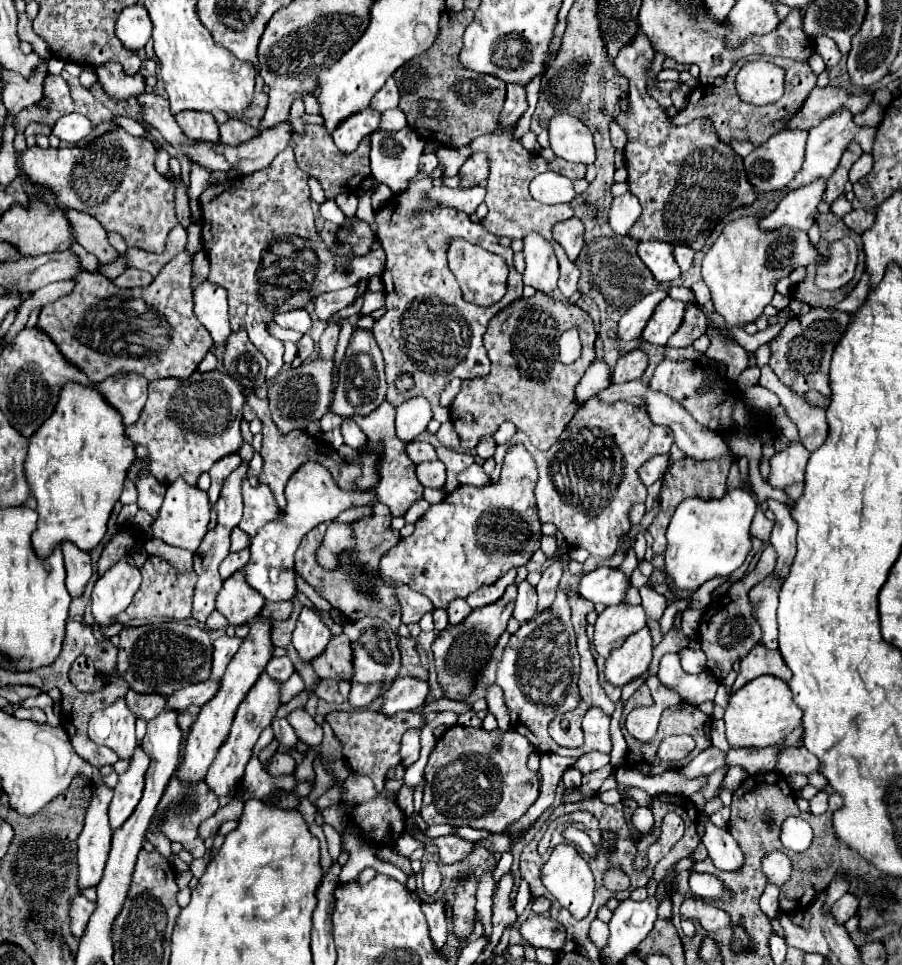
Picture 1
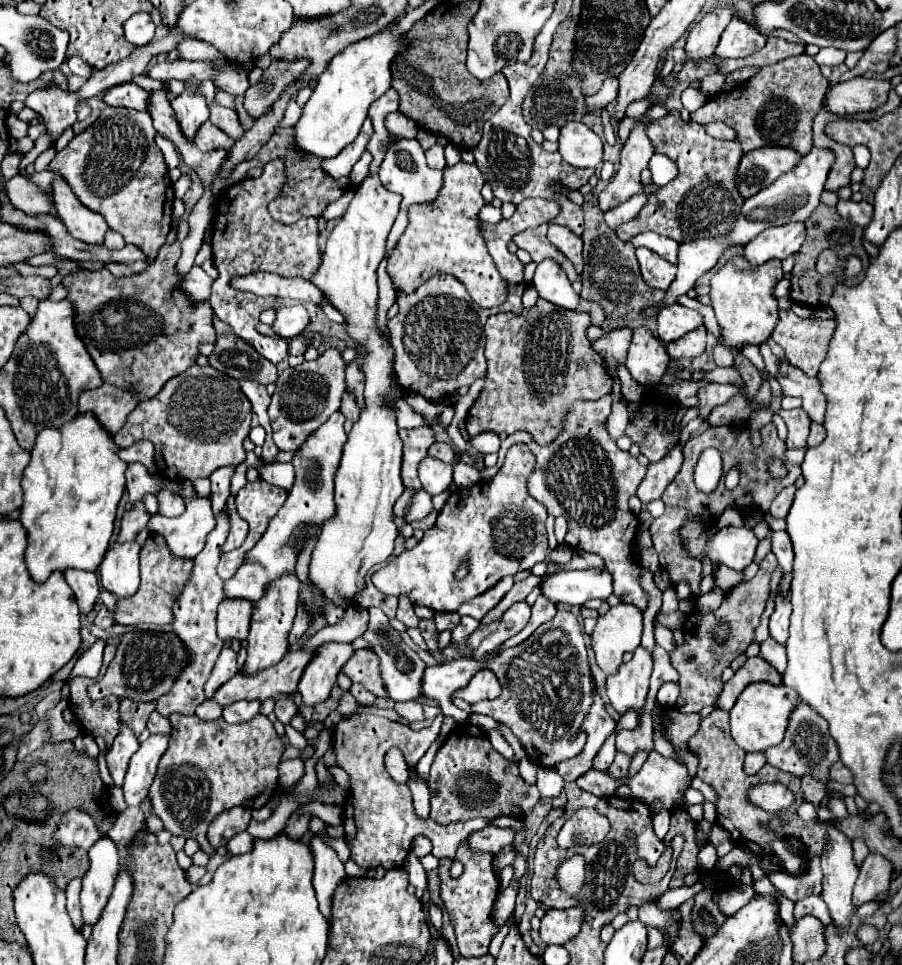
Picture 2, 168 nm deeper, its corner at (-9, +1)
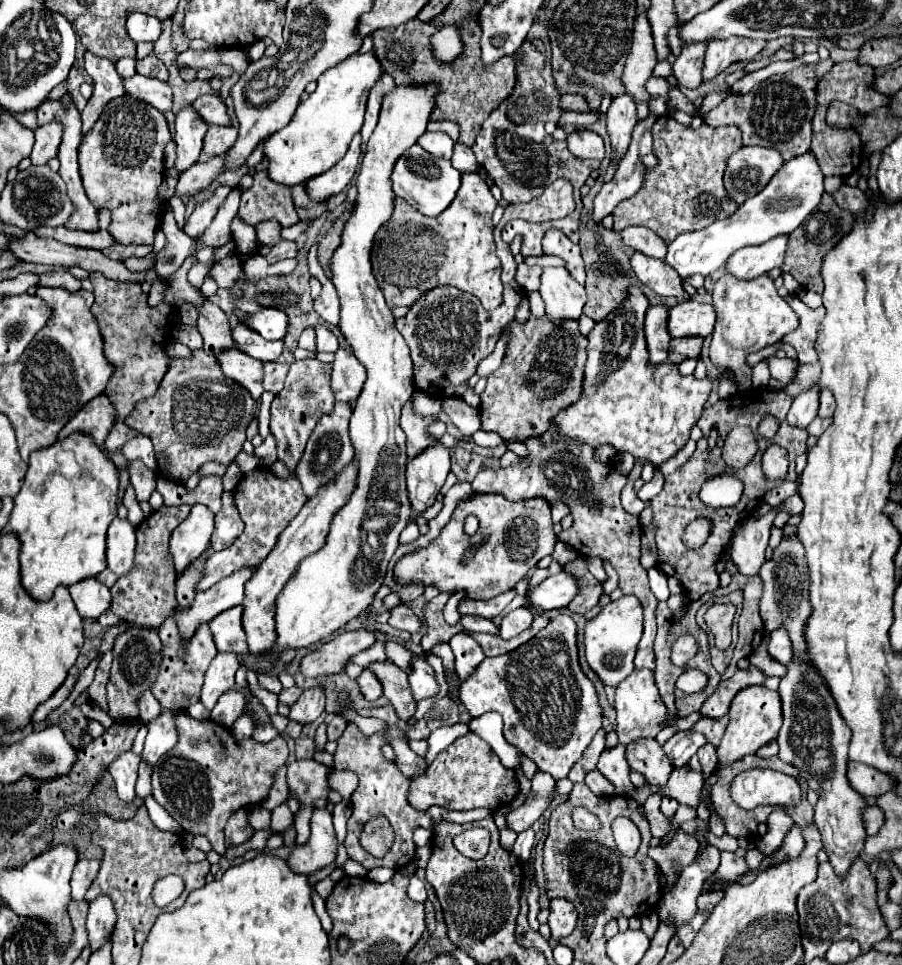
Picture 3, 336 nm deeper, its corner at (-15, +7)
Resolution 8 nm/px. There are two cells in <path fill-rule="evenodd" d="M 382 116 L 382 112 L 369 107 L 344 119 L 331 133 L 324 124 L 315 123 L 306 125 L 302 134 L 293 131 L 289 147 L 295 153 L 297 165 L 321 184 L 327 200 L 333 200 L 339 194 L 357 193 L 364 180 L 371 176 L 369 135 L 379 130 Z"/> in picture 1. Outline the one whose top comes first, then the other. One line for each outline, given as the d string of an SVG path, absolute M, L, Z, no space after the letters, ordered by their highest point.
M369 107L344 119L331 132L337 149L346 154L354 152L364 137L369 137L372 132L379 130L382 116L382 112Z
M310 123L305 126L305 131L302 134L293 131L289 147L293 149L297 165L300 166L301 170L304 170L305 174L309 174L309 177L312 176L321 184L327 200L333 200L339 194L357 193L364 180L371 176L369 137L364 137L351 154L341 153L324 124Z

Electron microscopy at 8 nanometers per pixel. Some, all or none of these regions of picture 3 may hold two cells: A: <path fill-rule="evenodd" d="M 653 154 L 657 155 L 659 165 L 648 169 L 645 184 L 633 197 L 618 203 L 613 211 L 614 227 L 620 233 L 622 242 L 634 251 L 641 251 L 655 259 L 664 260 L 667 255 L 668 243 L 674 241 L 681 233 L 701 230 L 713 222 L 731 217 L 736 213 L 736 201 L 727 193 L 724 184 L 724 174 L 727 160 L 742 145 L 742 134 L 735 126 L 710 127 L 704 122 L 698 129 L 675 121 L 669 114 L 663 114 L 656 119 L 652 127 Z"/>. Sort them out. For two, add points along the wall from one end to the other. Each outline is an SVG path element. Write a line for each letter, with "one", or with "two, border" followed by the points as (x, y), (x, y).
A: two, border (621, 233), (630, 225), (647, 226), (667, 243)

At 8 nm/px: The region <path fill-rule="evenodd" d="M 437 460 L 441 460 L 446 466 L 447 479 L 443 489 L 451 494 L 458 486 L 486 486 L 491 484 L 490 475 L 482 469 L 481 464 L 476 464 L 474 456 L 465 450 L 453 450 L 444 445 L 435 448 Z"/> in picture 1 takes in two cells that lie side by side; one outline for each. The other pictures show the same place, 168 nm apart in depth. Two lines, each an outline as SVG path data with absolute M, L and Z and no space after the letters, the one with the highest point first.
M444 445L438 446L435 451L437 460L441 460L446 466L447 479L443 489L447 494L451 494L453 490L461 486L458 474L475 464L474 456L465 450L453 450L445 448Z
M472 464L472 466L463 470L458 474L458 480L461 485L469 485L469 486L486 486L487 484L491 484L492 480L490 475L486 474L486 472L482 469L481 464Z

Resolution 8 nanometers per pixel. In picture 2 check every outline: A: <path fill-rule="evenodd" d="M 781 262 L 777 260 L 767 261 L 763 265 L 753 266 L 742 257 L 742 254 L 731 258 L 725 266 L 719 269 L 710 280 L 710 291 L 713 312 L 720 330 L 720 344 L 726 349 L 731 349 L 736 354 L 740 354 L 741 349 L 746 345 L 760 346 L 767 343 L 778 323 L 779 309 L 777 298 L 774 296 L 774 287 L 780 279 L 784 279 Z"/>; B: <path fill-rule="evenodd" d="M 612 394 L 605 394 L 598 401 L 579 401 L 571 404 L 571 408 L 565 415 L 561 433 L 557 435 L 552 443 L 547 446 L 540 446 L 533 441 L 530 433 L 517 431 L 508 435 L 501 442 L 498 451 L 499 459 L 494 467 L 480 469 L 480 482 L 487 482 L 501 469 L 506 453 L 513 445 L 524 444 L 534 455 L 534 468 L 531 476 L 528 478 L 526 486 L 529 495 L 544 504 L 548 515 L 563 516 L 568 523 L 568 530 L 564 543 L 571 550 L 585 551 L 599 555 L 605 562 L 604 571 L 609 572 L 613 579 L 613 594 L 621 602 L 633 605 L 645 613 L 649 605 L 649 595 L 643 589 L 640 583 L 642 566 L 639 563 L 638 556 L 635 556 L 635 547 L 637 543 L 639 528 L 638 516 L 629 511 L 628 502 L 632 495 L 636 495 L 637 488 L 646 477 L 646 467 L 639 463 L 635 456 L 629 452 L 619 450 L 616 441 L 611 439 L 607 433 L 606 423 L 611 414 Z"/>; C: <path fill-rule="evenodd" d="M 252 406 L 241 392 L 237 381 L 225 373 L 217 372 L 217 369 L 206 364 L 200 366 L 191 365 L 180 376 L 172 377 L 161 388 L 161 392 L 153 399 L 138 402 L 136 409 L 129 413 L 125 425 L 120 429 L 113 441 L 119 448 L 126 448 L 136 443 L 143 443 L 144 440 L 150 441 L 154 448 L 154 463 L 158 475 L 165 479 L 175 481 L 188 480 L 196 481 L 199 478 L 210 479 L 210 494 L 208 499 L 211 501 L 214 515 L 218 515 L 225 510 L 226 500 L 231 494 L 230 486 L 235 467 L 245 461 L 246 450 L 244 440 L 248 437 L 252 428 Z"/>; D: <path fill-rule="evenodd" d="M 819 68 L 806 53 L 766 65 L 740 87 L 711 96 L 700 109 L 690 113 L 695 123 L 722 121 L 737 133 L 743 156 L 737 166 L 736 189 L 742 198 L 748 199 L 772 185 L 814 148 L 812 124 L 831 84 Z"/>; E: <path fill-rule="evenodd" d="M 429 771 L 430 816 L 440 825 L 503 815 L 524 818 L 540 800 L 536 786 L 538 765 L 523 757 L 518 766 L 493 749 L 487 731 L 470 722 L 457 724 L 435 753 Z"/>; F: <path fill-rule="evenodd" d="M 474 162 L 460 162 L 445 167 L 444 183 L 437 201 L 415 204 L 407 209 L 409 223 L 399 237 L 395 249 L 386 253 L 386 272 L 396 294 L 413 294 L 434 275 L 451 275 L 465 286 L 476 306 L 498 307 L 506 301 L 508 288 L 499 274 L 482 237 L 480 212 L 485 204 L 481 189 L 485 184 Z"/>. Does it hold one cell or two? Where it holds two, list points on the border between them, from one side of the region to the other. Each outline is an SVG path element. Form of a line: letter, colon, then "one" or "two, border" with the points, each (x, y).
A: one
B: one
C: two, border (234, 467), (219, 467), (208, 478)
D: two, border (743, 154), (761, 146), (775, 145), (795, 149), (802, 155)
E: two, border (518, 766), (519, 775), (528, 783), (535, 785)
F: one

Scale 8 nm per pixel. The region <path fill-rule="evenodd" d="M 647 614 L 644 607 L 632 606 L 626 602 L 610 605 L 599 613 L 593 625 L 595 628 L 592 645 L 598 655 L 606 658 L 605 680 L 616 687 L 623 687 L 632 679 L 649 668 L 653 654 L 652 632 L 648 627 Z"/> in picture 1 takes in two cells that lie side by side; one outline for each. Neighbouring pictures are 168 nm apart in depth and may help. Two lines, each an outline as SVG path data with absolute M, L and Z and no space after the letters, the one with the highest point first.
M626 602L610 605L599 613L593 625L595 628L592 645L598 655L606 658L612 650L624 644L630 635L647 625L644 607L632 606Z
M648 625L641 627L625 640L624 644L606 657L605 680L623 687L649 668L653 654L652 632Z

